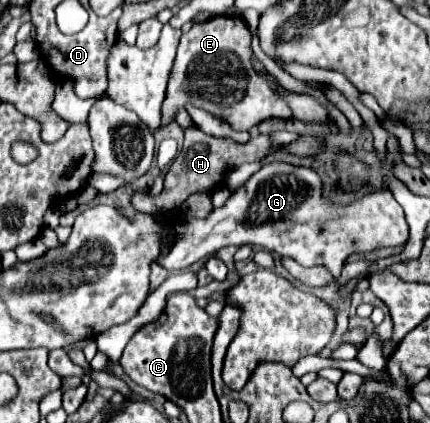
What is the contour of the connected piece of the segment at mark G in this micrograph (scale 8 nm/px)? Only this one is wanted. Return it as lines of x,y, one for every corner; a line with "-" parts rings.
282,161
264,165
230,195
224,207
214,209
208,217
192,219
180,215
174,221
176,237
172,249
168,255
158,257
156,263
164,269
184,269
226,245
258,245
282,257
292,257
304,267
326,267
338,277
344,259
352,251
370,251
408,241
404,211
390,191
368,195
348,207
330,205
320,193
322,181
312,169

